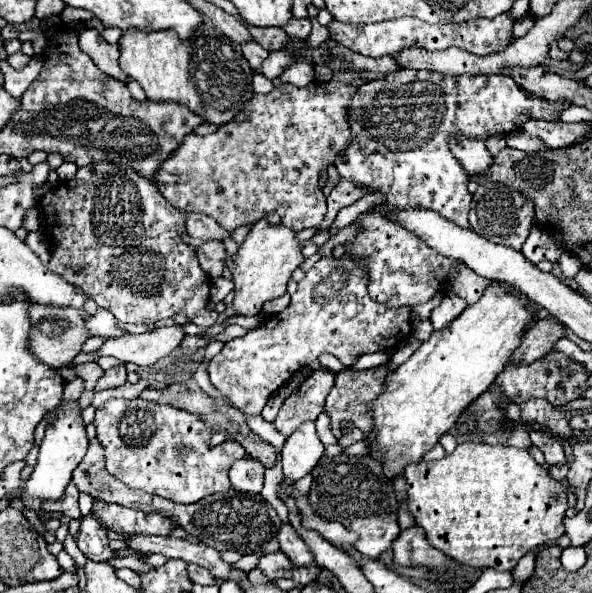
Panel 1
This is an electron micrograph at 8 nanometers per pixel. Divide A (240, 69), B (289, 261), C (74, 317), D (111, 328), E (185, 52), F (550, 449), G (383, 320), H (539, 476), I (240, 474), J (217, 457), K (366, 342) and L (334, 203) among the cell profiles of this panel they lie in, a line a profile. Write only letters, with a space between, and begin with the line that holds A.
A E
B
C
D
F
G K
H
I
J
L

